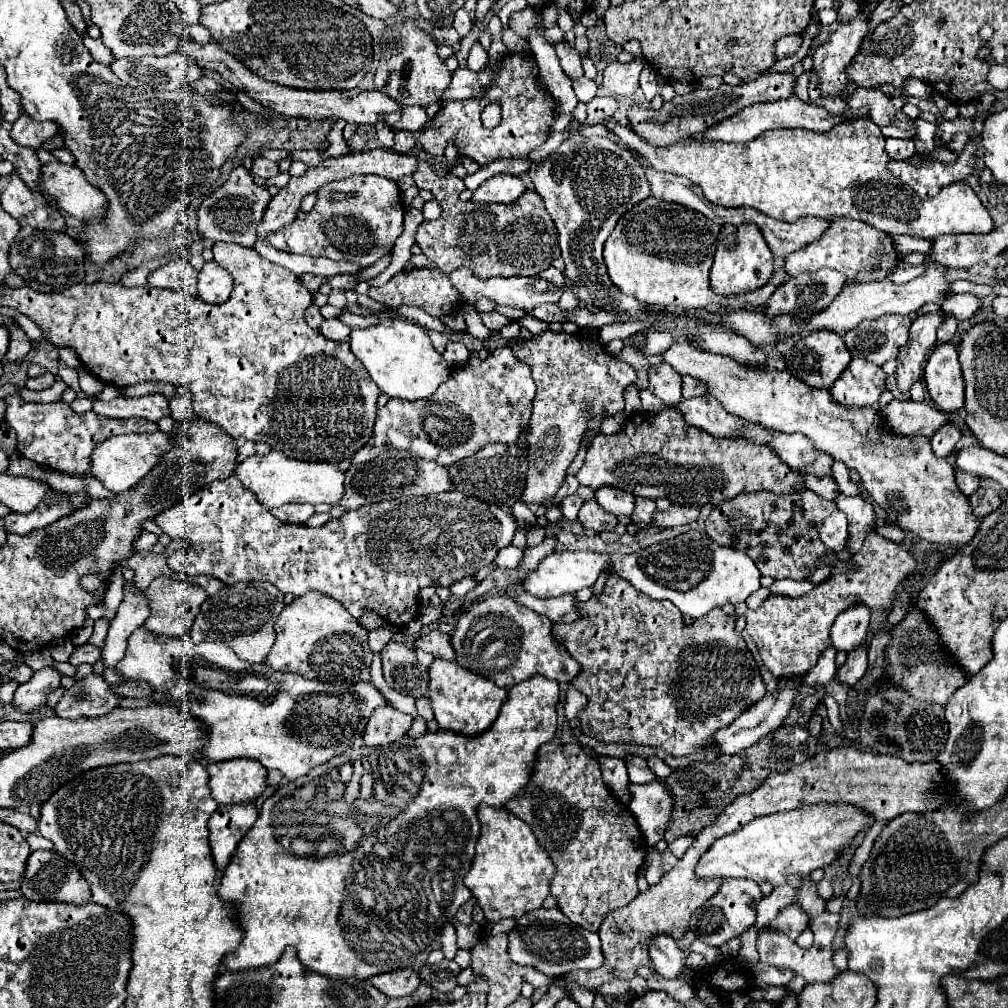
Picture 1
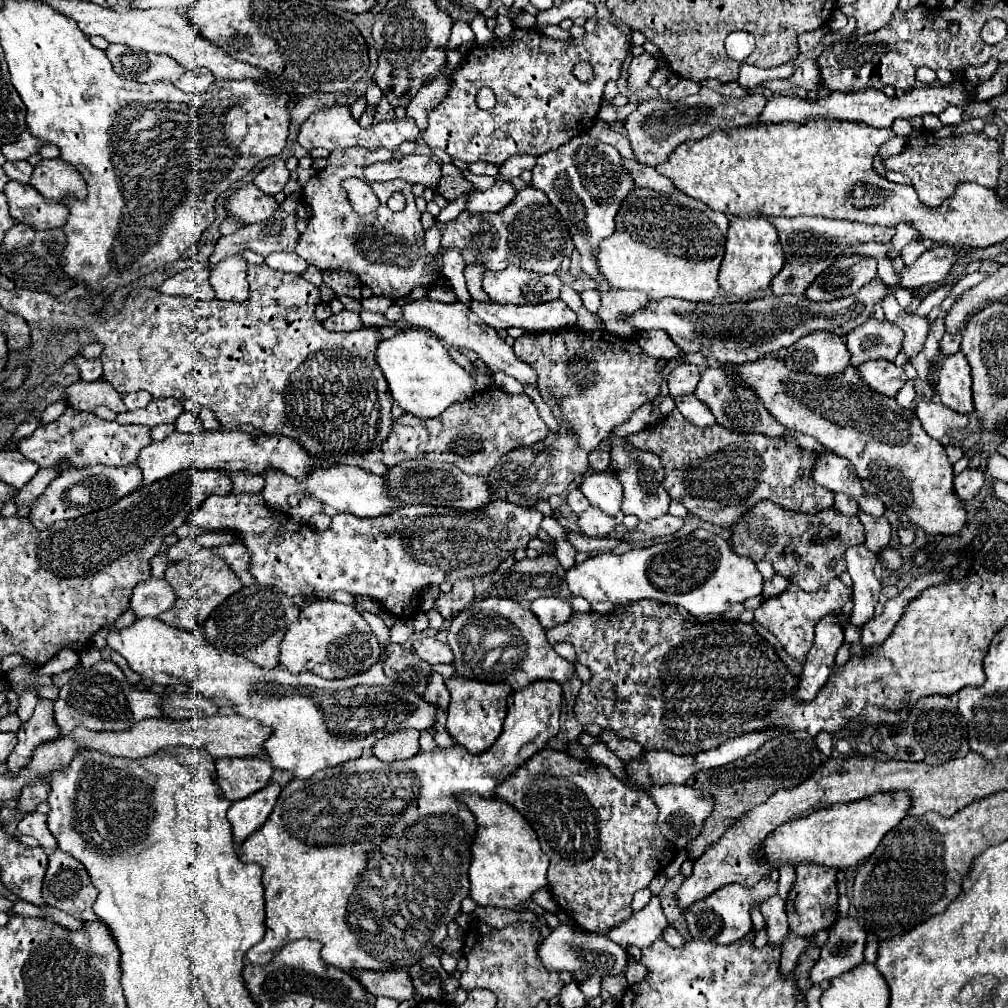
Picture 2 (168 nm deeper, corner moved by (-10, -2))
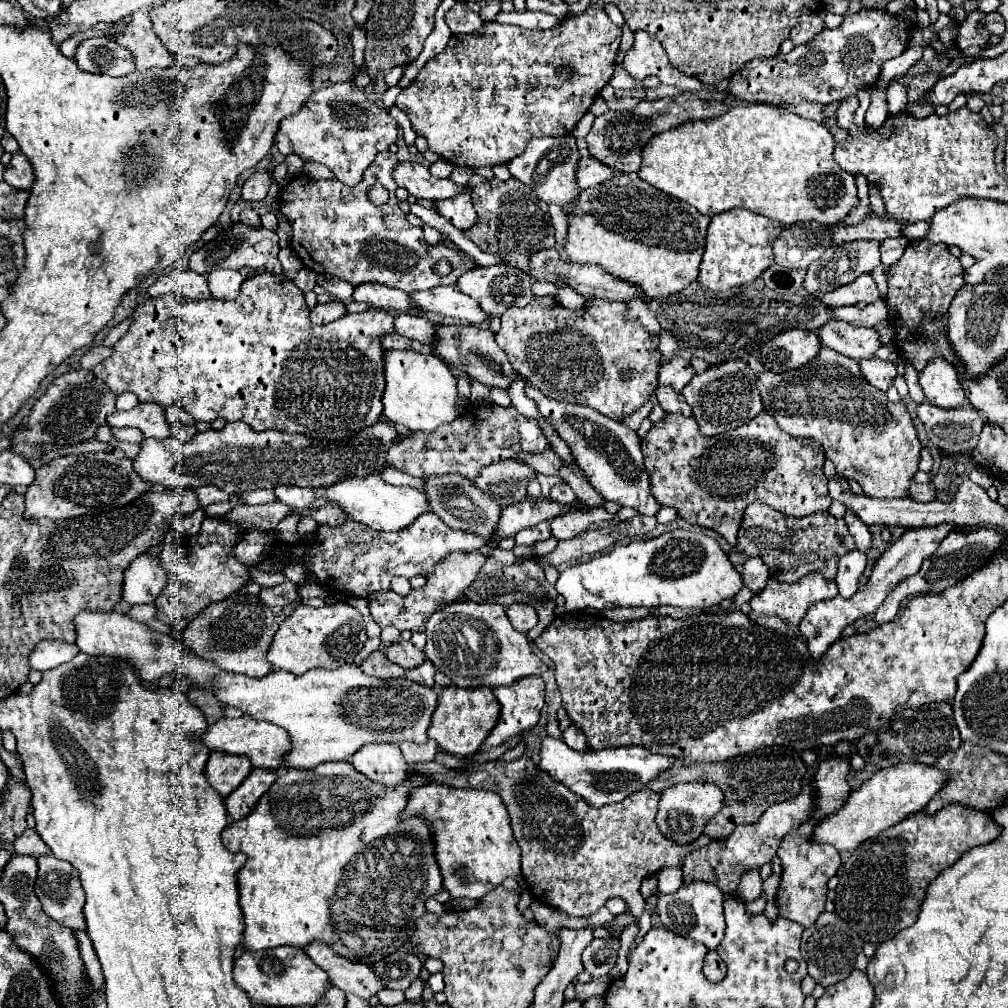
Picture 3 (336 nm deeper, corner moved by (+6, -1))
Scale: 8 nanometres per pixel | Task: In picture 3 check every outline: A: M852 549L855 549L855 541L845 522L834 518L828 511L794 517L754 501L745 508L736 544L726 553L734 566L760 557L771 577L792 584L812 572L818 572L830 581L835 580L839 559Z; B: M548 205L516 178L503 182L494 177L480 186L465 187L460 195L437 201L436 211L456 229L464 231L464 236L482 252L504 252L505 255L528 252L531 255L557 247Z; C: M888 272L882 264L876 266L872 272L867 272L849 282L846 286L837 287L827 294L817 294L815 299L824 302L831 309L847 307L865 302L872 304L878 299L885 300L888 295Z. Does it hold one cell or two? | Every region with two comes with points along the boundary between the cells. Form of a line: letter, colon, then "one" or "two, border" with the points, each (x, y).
A: one
B: two, border (473, 188), (472, 204), (476, 211), (476, 220), (464, 231)
C: two, border (871, 272), (875, 285), (879, 298)

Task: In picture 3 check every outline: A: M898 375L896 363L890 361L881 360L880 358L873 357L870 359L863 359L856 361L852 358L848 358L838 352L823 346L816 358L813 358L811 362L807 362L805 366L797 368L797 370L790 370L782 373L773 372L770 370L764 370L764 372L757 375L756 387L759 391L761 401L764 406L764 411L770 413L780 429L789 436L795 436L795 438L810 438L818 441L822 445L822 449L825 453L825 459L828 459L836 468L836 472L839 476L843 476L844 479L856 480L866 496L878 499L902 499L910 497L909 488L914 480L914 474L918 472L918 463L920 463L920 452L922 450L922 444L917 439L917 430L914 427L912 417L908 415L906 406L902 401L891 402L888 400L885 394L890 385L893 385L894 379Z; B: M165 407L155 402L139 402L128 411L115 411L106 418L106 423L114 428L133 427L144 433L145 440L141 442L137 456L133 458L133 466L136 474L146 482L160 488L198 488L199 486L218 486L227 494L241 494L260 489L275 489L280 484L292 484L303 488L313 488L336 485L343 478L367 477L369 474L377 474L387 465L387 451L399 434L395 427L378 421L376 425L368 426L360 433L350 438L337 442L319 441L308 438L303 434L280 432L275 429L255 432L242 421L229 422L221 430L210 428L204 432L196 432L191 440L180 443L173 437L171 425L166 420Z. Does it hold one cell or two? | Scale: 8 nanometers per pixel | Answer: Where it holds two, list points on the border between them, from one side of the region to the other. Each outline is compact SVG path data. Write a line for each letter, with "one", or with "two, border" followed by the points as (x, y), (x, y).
A: two, border (858, 361), (862, 376), (884, 393)
B: two, border (172, 435), (165, 438), (145, 438)

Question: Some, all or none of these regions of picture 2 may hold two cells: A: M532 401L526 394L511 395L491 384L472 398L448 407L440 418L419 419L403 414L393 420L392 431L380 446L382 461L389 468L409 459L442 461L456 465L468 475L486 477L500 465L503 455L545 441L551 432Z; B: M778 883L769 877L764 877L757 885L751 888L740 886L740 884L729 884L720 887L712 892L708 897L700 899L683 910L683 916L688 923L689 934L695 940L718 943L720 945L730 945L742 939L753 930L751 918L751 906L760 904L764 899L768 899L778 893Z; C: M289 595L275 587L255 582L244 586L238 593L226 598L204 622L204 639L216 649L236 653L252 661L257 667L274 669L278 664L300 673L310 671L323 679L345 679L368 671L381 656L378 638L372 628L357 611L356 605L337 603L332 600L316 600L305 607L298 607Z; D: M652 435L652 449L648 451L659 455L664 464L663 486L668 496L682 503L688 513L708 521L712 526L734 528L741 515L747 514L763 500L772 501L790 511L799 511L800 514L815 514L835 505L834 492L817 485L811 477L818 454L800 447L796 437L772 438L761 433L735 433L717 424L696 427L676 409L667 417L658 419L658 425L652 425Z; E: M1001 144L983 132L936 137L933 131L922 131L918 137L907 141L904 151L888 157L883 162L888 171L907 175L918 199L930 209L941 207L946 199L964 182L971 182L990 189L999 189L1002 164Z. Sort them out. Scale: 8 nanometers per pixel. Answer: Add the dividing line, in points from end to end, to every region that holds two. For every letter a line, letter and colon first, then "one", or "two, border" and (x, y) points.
A: one
B: one
C: two, border (301, 608), (298, 618), (285, 630), (280, 641), (278, 647), (279, 663)
D: one
E: one

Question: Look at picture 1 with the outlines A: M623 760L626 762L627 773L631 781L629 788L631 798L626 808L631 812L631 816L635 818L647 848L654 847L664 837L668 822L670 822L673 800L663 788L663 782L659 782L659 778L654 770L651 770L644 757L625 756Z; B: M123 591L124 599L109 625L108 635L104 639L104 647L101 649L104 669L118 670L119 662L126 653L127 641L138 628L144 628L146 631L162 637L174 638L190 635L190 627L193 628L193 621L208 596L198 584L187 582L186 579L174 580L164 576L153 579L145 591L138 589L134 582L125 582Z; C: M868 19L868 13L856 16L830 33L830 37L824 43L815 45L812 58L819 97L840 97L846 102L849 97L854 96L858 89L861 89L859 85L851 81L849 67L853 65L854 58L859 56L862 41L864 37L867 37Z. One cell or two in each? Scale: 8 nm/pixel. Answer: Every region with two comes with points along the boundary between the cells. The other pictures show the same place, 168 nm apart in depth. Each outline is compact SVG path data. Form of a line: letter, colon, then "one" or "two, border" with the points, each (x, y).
A: two, border (630, 782), (642, 784), (653, 781), (658, 782)
B: two, border (144, 591), (149, 613), (142, 623), (143, 627)
C: one

